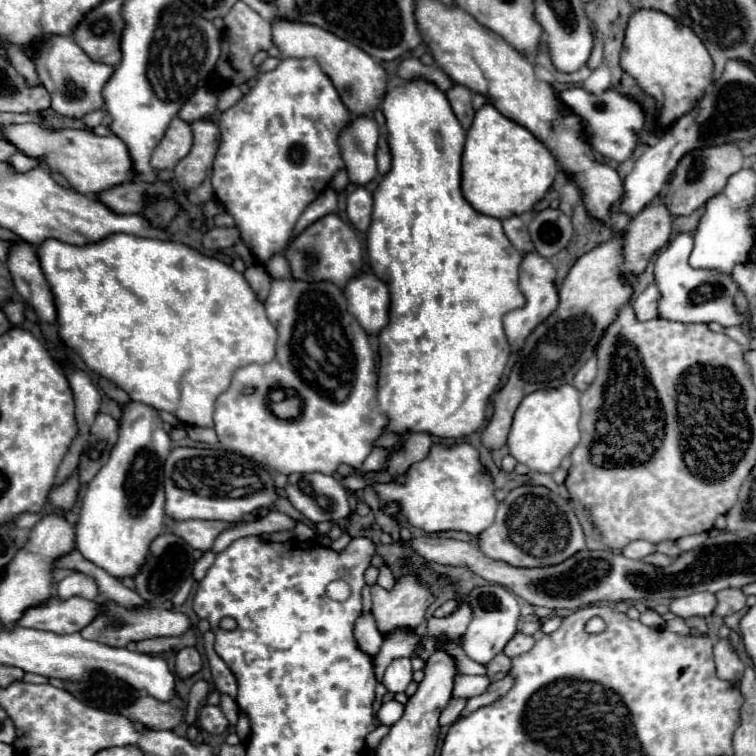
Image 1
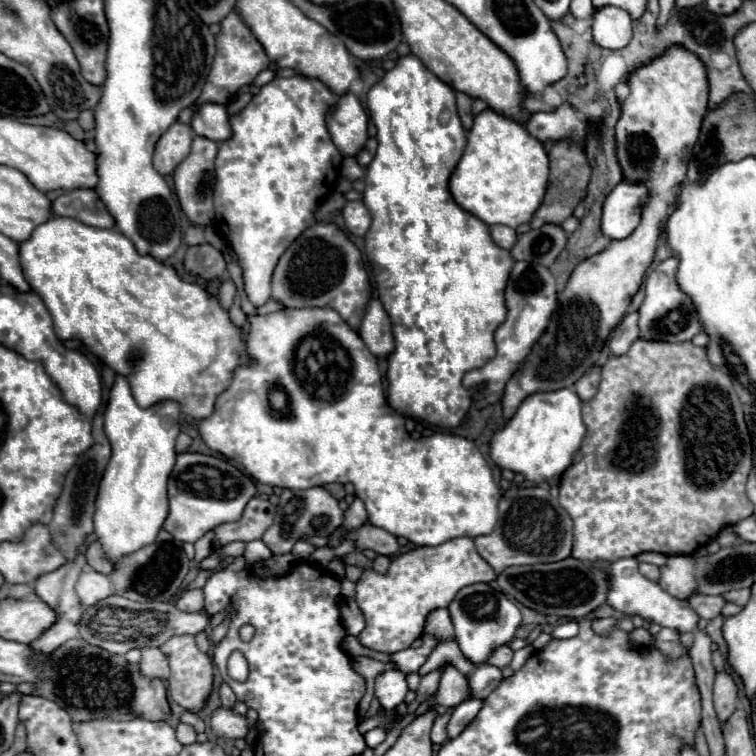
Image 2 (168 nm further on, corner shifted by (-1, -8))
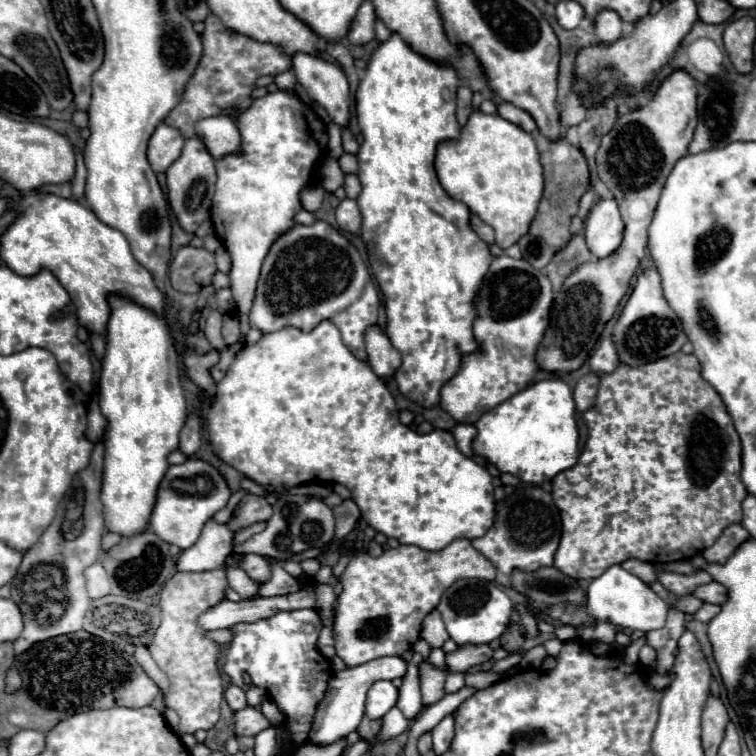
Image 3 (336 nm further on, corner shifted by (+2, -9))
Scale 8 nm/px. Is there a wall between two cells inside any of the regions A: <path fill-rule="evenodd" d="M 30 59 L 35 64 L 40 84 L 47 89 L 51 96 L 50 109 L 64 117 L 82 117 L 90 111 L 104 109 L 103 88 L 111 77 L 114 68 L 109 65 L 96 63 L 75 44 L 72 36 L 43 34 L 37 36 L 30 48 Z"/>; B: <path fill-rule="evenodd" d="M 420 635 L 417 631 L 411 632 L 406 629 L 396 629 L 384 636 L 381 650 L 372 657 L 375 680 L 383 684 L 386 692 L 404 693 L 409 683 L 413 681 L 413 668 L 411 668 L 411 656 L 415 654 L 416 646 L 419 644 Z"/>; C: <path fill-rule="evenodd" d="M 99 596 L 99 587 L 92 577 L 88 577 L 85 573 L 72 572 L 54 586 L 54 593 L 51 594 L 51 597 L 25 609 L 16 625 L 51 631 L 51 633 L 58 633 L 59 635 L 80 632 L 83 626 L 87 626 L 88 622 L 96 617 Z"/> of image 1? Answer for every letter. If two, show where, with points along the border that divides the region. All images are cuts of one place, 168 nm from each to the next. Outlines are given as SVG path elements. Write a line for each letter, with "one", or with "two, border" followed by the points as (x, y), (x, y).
A: one
B: two, border (409, 658), (407, 656), (395, 658), (386, 667), (381, 678), (382, 683)
C: two, border (54, 593), (60, 597), (76, 595), (96, 601)

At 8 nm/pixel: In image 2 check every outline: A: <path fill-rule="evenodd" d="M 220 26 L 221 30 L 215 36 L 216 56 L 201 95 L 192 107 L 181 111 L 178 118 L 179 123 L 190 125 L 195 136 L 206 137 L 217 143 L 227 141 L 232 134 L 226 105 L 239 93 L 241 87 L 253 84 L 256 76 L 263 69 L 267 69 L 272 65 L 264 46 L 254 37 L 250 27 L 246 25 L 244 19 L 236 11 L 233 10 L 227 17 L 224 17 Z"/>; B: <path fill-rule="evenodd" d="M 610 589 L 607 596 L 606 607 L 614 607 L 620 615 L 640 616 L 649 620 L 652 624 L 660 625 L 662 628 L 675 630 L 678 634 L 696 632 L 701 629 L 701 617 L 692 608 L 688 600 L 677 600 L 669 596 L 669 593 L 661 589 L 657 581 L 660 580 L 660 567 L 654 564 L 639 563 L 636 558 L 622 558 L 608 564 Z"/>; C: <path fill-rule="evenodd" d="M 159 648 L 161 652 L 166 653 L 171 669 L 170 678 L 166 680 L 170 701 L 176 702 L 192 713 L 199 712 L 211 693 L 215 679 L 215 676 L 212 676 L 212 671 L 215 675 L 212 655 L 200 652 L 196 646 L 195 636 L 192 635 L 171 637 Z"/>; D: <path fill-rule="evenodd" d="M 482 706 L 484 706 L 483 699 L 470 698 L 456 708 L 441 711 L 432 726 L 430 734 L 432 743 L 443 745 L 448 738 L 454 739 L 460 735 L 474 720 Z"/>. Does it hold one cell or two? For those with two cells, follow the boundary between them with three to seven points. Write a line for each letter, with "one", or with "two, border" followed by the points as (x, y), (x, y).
A: two, border (225, 106), (217, 102), (202, 102), (191, 113), (189, 123)
B: two, border (639, 563), (638, 571), (649, 580), (656, 582)
C: one
D: two, border (453, 708), (446, 725), (448, 737)

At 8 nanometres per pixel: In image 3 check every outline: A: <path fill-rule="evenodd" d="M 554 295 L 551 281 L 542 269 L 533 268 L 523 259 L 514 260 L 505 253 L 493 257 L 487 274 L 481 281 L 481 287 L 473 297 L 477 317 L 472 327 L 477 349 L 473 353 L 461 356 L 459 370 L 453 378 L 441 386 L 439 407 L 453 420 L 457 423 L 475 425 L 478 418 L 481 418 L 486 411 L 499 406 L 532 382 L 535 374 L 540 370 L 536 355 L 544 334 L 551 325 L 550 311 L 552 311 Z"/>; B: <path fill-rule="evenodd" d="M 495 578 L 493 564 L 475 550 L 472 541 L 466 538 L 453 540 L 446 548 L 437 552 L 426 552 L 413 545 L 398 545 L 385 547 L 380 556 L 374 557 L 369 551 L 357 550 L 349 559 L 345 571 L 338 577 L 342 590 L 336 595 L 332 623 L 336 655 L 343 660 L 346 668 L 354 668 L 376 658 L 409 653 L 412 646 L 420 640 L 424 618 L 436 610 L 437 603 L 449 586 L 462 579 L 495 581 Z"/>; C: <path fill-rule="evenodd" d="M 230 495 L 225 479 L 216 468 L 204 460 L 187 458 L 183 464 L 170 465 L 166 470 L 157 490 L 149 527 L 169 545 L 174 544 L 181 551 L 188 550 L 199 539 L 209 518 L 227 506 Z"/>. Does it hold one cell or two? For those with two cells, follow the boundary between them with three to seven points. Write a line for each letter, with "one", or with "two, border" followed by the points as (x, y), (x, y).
A: one
B: one
C: one

